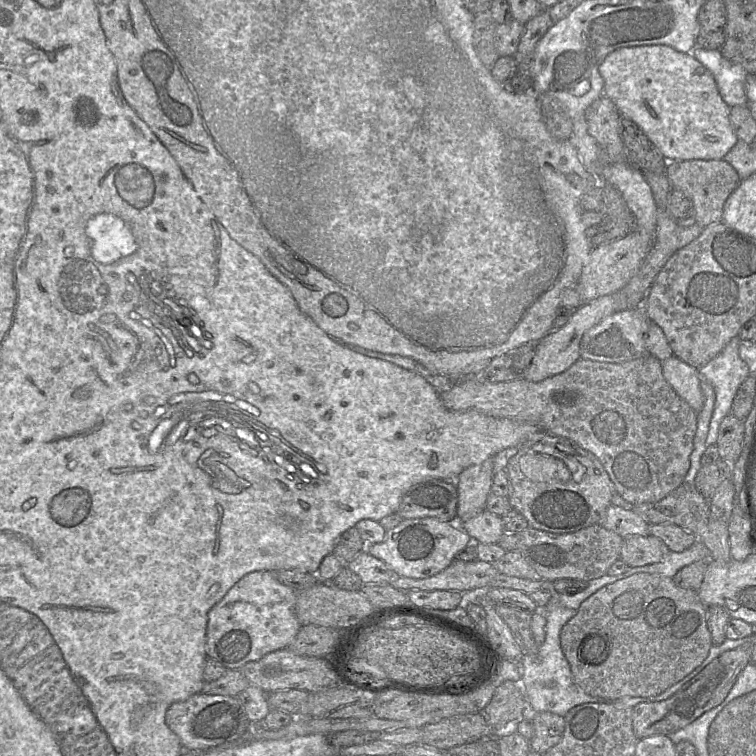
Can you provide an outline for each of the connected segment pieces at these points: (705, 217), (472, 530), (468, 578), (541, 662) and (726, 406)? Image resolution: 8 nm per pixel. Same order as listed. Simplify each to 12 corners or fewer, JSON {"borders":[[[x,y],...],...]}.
{"borders":[[[723,159],[668,161],[672,189],[696,223],[722,221],[741,182]],[[486,509],[458,526],[483,544],[496,544],[502,518]],[[454,560],[431,577],[400,576],[388,584],[416,590],[468,591],[488,588],[493,563]],[[553,583],[546,636],[520,659],[526,705],[564,717],[573,707],[608,702],[573,680],[560,646],[577,610],[560,606]],[[734,336],[698,369],[715,392],[706,448],[716,443],[749,368]]]}

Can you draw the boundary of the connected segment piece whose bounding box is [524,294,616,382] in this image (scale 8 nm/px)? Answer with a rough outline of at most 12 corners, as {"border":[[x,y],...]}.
{"border":[[613,294],[577,308],[535,344],[524,374],[539,382],[570,368],[584,334],[614,314]]}

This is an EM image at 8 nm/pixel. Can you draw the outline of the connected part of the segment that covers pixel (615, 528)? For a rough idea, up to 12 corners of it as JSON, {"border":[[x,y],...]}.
{"border":[[613,504],[600,525],[622,538],[650,535],[650,524]]}

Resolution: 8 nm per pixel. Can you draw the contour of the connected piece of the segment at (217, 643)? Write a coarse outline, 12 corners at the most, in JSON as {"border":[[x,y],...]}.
{"border":[[246,574],[210,609],[207,657],[240,669],[287,648],[298,592]]}

